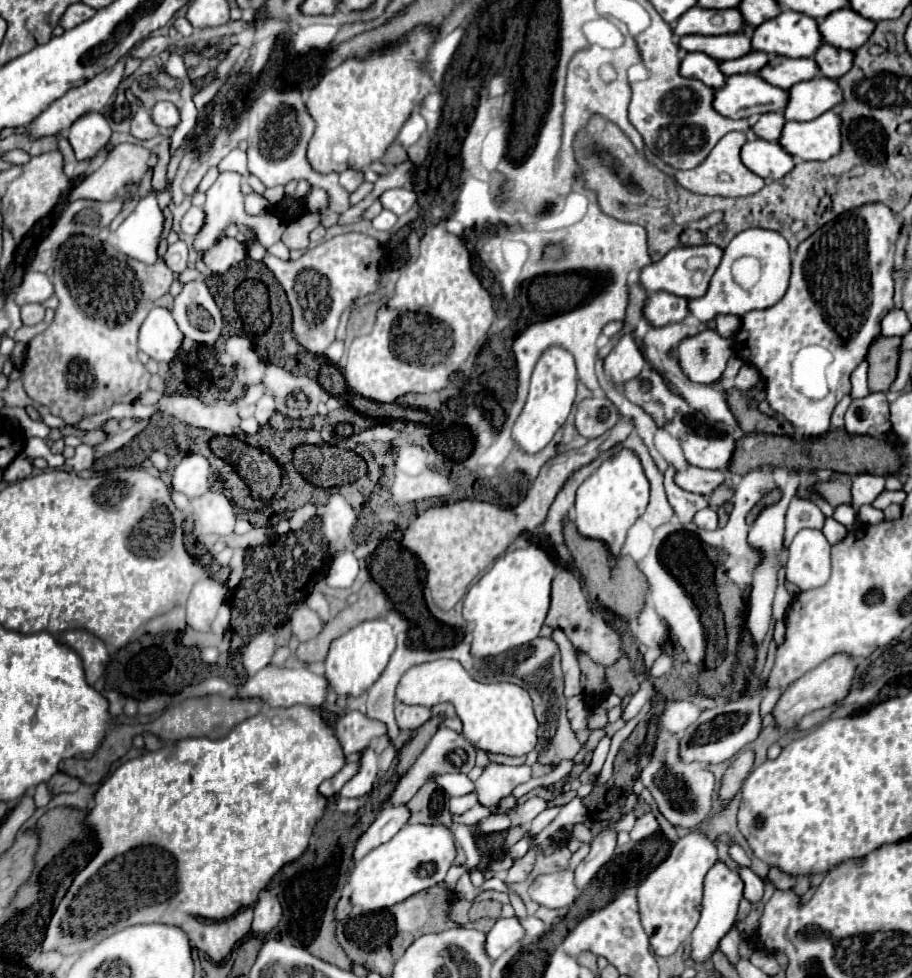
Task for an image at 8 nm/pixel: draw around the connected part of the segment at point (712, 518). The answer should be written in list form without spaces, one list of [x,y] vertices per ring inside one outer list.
[[[705,507],[697,511],[697,515],[693,517],[693,523],[701,529],[717,529],[717,511],[713,507]]]

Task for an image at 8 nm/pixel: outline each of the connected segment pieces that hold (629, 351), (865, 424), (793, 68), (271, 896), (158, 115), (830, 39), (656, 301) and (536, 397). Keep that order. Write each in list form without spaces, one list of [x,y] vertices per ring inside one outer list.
[[[631,335],[621,337],[603,363],[605,373],[619,389],[625,389],[625,383],[629,383],[629,379],[635,379],[643,367],[645,367],[645,359]]]
[[[885,393],[853,399],[845,413],[845,431],[849,431],[849,435],[871,435],[873,431],[881,431],[883,437],[889,429],[889,403],[885,401]]]
[[[769,55],[769,63],[759,71],[761,79],[775,87],[789,89],[795,83],[813,79],[819,73],[813,59],[789,59],[781,55]]]
[[[263,889],[257,897],[255,903],[255,917],[253,917],[253,933],[257,935],[265,935],[269,933],[281,919],[281,903],[277,899],[275,893],[271,893],[269,889]]]
[[[159,101],[153,109],[151,109],[151,117],[155,121],[155,125],[159,125],[161,129],[169,131],[169,129],[175,129],[179,123],[181,123],[181,115],[179,115],[179,109],[169,103],[169,101]]]
[[[847,7],[829,13],[821,21],[817,21],[817,25],[821,31],[821,39],[825,39],[825,43],[849,51],[859,49],[875,29],[873,21],[861,17],[859,13]]]
[[[657,291],[651,293],[645,303],[643,303],[643,317],[653,325],[653,327],[665,327],[675,321],[683,321],[685,315],[689,313],[687,309],[687,299]]]
[[[549,347],[549,351],[543,351],[531,375],[527,403],[513,427],[513,439],[523,451],[537,453],[553,439],[557,429],[565,423],[567,415],[571,413],[575,401],[575,387],[577,387],[577,369],[573,355],[569,355],[569,351],[565,351],[563,347]]]

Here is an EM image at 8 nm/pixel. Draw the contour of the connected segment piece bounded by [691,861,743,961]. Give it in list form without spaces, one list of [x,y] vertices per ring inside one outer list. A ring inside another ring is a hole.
[[[717,861],[705,875],[705,887],[703,887],[703,909],[701,919],[691,933],[691,955],[695,961],[705,961],[711,957],[711,953],[717,949],[719,939],[735,925],[737,907],[743,899],[743,881],[735,869],[729,869],[723,861]]]

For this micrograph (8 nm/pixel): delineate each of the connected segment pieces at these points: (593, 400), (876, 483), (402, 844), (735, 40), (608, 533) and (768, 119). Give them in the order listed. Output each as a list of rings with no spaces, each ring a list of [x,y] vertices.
[[[603,395],[583,399],[575,411],[575,427],[581,437],[597,439],[621,419],[617,407]]]
[[[857,475],[853,477],[853,505],[861,507],[861,505],[871,505],[881,493],[885,491],[885,479],[883,477],[875,477],[875,475]]]
[[[405,825],[391,841],[369,851],[355,863],[349,875],[351,905],[363,911],[391,907],[421,889],[429,889],[443,881],[455,859],[453,833],[443,825]]]
[[[727,33],[727,35],[685,35],[679,41],[679,47],[685,51],[699,51],[717,61],[737,59],[751,51],[749,37],[745,33]]]
[[[619,449],[605,461],[579,489],[575,499],[575,527],[585,539],[603,541],[611,557],[621,555],[627,531],[643,515],[649,499],[649,481],[641,469],[637,455],[629,449]]]
[[[775,111],[775,113],[765,113],[759,117],[759,121],[751,127],[751,131],[765,139],[765,141],[777,141],[779,135],[781,135],[781,129],[783,129],[783,123],[785,123],[785,117],[781,111]]]

